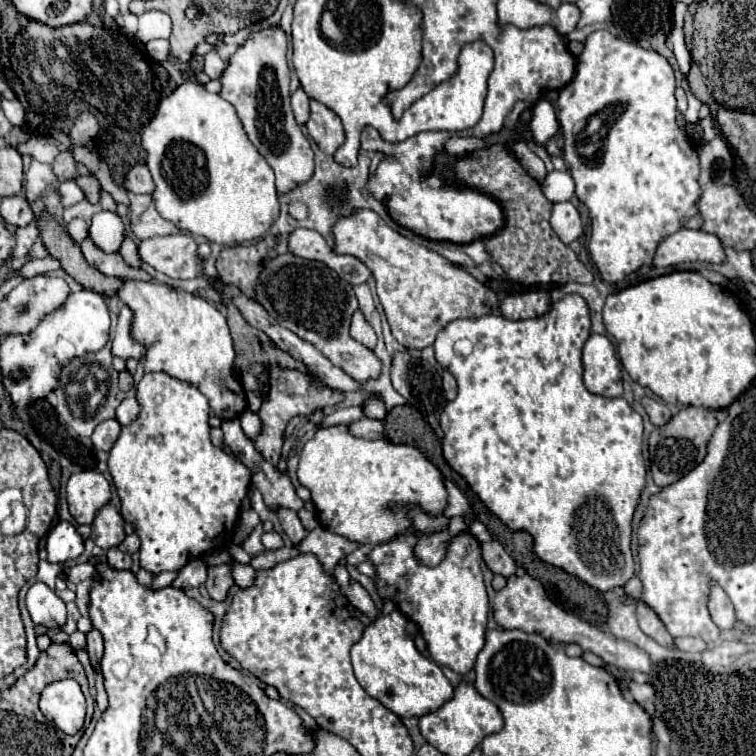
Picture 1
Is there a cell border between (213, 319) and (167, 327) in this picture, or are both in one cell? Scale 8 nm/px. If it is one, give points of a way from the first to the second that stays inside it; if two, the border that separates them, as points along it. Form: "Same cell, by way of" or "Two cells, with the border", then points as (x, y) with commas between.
Same cell, by way of (185, 331), (173, 325)

